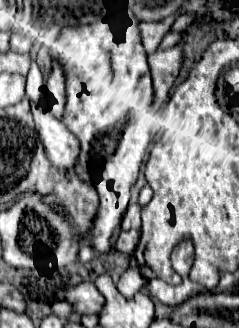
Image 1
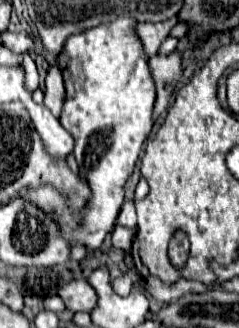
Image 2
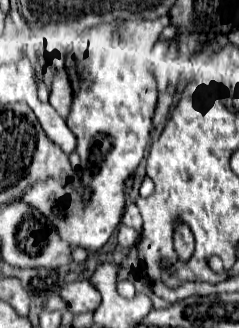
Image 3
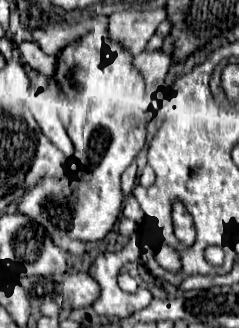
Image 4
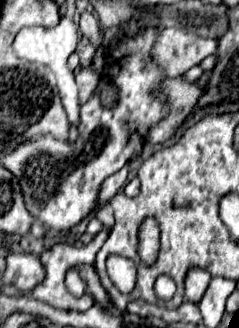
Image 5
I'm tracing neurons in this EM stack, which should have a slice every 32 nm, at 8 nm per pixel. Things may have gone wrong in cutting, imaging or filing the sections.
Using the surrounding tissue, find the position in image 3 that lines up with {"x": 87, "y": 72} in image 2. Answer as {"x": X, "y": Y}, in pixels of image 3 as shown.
{"x": 92, "y": 72}

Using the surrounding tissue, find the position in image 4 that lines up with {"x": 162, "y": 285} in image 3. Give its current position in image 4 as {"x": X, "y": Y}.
{"x": 164, "y": 277}

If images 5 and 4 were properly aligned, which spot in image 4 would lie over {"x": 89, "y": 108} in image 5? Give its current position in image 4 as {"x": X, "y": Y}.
{"x": 76, "y": 130}

